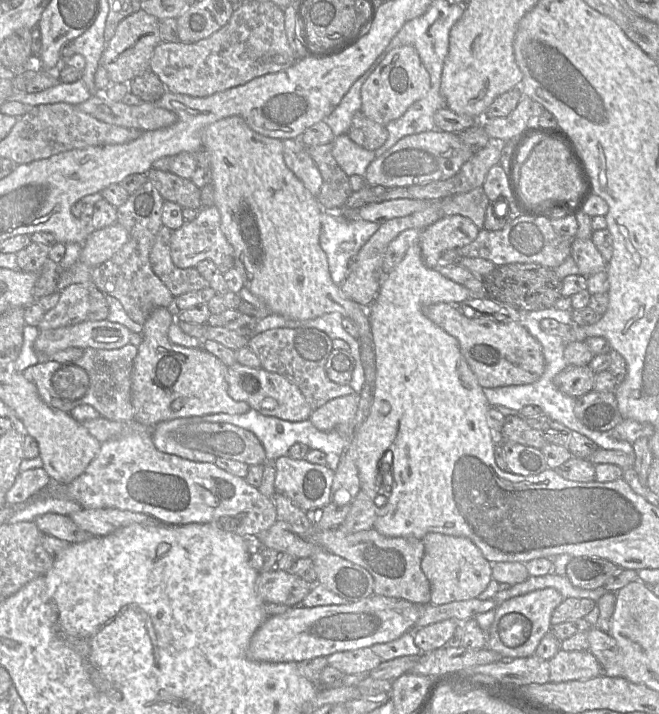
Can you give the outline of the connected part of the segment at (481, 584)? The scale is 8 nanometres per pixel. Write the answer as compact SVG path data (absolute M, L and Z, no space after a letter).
M430 532L423 539L424 555L421 569L430 584L430 603L443 605L450 602L477 598L492 579L491 563L468 538Z

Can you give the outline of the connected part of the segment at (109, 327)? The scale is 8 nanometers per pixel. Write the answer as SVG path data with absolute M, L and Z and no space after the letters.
M85 320L72 326L40 330L33 348L39 362L46 362L58 350L72 346L118 349L130 343L130 336L131 331L120 323Z

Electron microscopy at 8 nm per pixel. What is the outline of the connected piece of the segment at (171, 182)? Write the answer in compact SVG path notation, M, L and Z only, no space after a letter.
M151 168L147 172L148 179L154 184L164 200L177 203L182 208L200 210L201 189L190 179L177 176L170 171Z

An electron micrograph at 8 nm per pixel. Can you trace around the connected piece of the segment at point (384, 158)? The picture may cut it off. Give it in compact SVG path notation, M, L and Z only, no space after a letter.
M434 129L401 138L387 152L369 164L365 179L369 186L386 188L409 187L447 180L456 176L462 165L474 154L461 142L457 133Z

